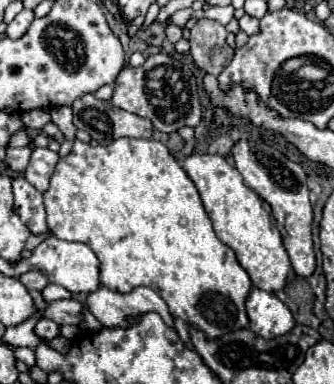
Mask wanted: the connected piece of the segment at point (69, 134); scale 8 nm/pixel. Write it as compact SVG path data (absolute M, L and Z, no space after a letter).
M56 107L56 109L50 111L50 115L52 115L52 123L56 123L62 133L65 134L64 143L60 145L58 155L66 157L66 153L70 153L70 149L72 149L72 145L76 139L77 129L73 124L74 114L70 107Z

